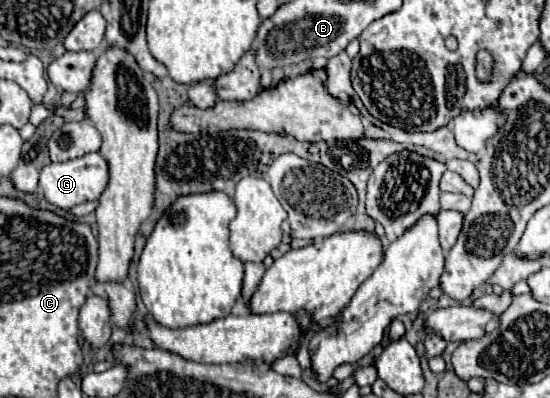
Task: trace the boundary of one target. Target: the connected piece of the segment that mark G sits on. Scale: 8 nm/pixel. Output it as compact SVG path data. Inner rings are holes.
M89 153L81 159L45 165L41 171L39 187L43 189L43 195L51 205L61 207L61 209L71 209L87 201L97 201L103 189L107 187L107 181L109 181L109 169L107 169L105 159L99 153Z

